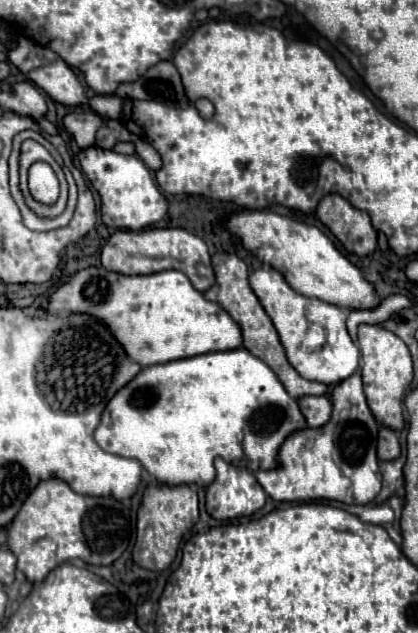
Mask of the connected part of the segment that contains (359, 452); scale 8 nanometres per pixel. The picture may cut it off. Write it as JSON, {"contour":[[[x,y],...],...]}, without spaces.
{"contour":[[[353,373],[331,389],[333,413],[321,429],[301,429],[289,435],[275,457],[277,467],[257,471],[257,481],[275,501],[333,499],[347,505],[367,505],[381,491],[377,461],[377,421],[363,395],[361,373]]]}

